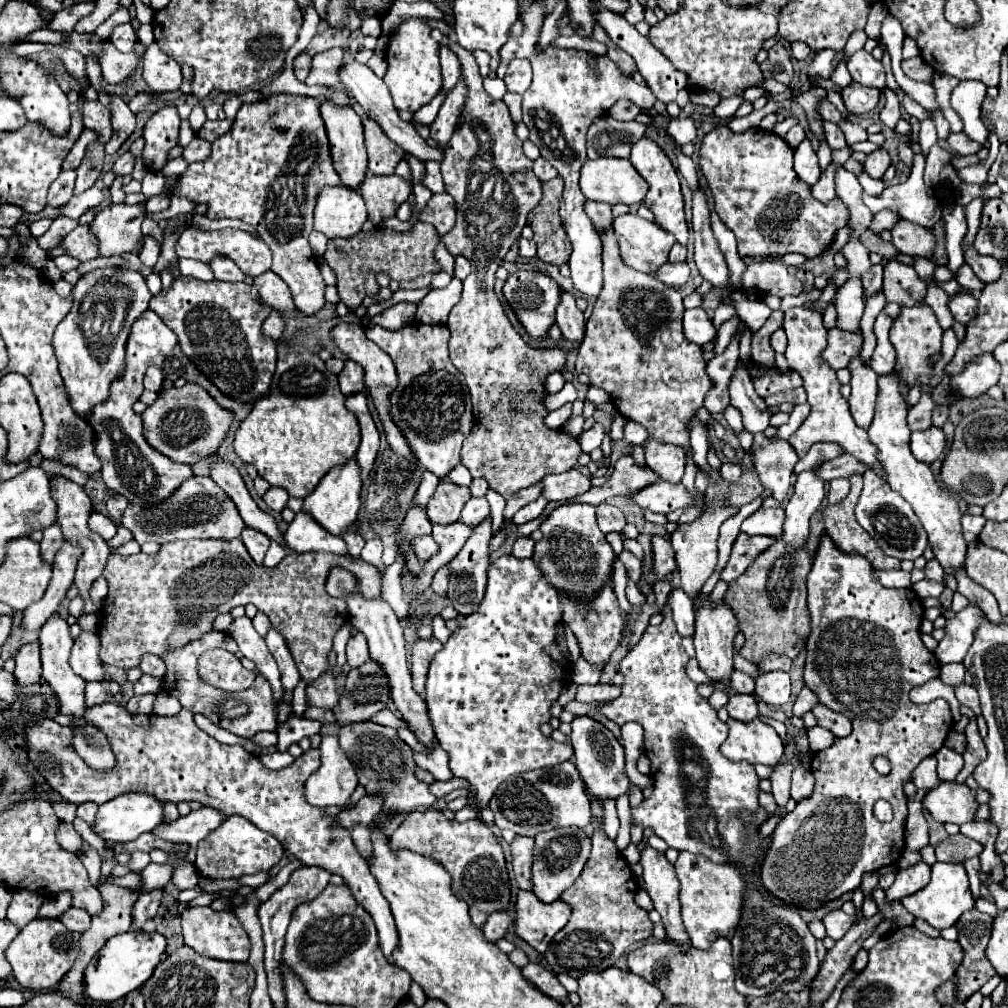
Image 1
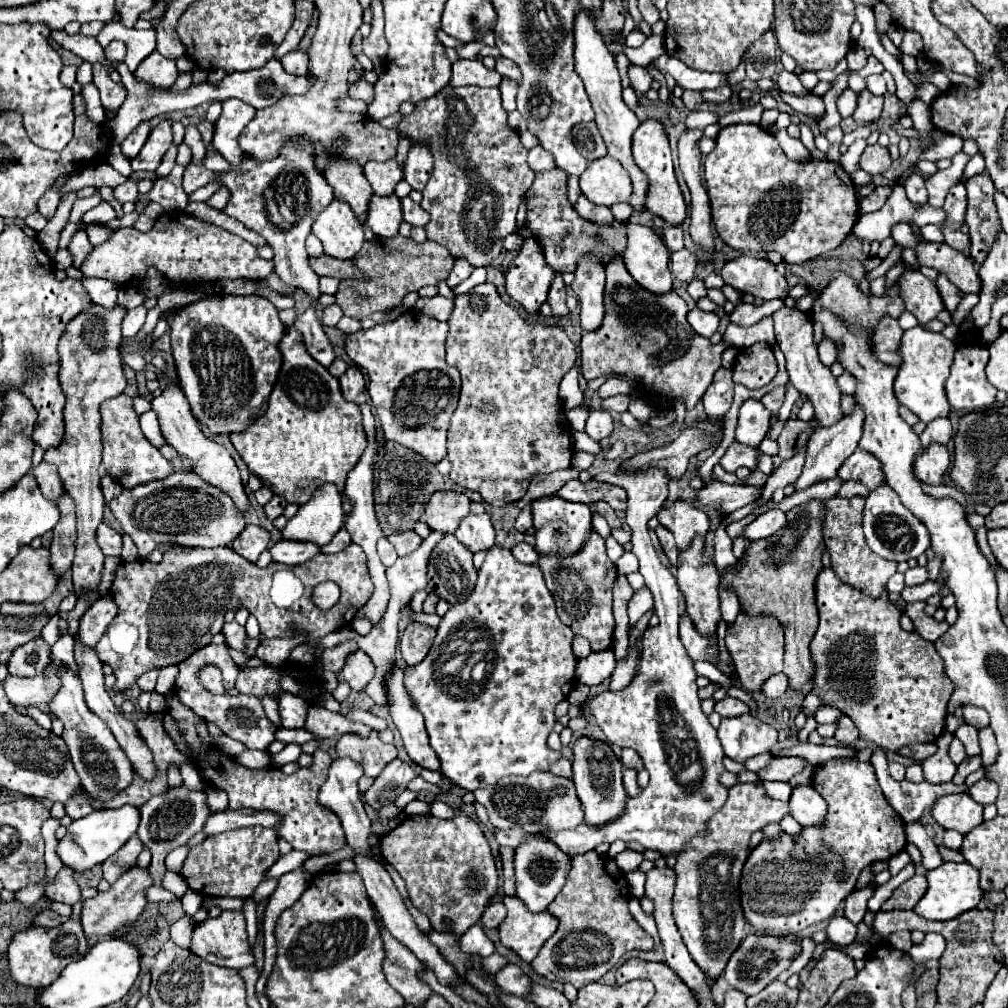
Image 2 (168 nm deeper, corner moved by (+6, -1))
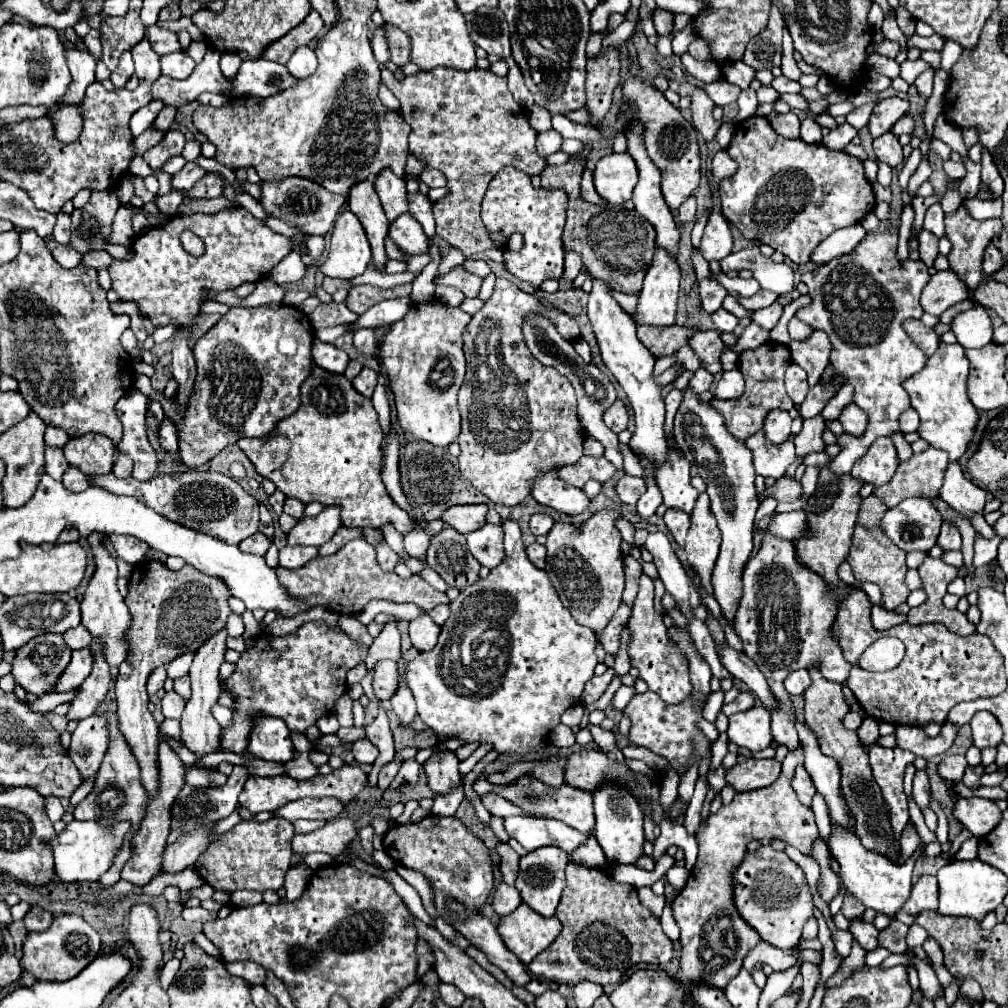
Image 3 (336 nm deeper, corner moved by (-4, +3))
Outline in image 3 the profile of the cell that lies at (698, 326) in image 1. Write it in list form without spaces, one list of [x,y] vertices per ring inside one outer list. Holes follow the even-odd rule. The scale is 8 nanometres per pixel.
[[[720,308],[718,312],[714,312],[712,314],[712,320],[714,320],[714,324],[716,324],[716,328],[720,332],[732,332],[738,326],[738,318],[734,314],[726,312],[724,308]]]

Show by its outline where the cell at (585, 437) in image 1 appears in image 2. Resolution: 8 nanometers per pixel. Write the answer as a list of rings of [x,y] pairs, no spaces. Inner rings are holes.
[[[592,410],[586,422],[586,432],[592,440],[602,440],[608,438],[612,432],[614,424],[612,424],[612,416],[606,410]]]

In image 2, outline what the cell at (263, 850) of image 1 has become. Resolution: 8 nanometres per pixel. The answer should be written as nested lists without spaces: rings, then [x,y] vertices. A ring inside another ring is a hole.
[[[238,828],[216,836],[208,836],[202,844],[190,848],[182,876],[188,886],[206,896],[252,896],[254,888],[264,880],[264,872],[280,858],[278,836],[274,828]]]

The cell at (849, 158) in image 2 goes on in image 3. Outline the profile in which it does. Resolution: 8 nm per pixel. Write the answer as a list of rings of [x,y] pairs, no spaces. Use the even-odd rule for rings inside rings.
[[[886,98],[886,100],[880,100],[876,106],[874,106],[874,112],[870,116],[870,124],[868,124],[868,130],[872,134],[872,138],[878,138],[886,132],[892,130],[892,126],[908,114],[908,108],[910,104],[906,100],[900,100],[900,98]]]

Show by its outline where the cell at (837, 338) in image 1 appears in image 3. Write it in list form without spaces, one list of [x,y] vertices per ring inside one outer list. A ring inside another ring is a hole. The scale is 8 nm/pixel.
[[[906,320],[904,330],[910,334],[910,338],[920,346],[920,350],[928,356],[932,356],[940,344],[940,336],[922,324],[922,320]]]

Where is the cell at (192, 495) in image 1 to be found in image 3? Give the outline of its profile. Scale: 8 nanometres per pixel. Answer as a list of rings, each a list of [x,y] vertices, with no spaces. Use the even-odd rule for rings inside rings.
[[[188,470],[180,476],[160,474],[152,480],[140,482],[132,476],[122,480],[110,472],[110,476],[98,476],[98,480],[90,480],[90,482],[94,486],[106,488],[114,494],[144,498],[146,506],[150,504],[150,508],[154,508],[162,516],[166,516],[178,524],[184,524],[192,530],[214,536],[226,544],[240,544],[242,540],[254,536],[258,532],[258,526],[260,526],[258,500],[254,496],[250,496],[236,480],[232,480],[226,474]]]

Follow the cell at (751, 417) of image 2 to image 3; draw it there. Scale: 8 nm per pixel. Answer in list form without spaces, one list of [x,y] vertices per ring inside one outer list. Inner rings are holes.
[[[772,410],[766,420],[764,420],[764,432],[768,440],[774,440],[774,444],[782,444],[788,440],[788,436],[792,434],[790,430],[792,418],[788,412],[784,410]]]

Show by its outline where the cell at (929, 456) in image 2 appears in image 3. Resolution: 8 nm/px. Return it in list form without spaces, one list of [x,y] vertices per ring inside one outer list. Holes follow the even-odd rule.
[[[950,462],[940,490],[940,498],[966,520],[970,520],[974,514],[984,514],[986,490],[964,478],[958,462]]]

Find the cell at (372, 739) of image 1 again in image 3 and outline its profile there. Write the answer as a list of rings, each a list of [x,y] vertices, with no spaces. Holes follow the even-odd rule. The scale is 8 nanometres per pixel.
[[[358,740],[352,744],[352,754],[358,764],[374,764],[378,758],[378,748],[370,740]]]

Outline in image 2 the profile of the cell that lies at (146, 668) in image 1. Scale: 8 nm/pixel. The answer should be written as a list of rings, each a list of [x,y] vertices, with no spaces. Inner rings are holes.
[[[148,670],[148,672],[144,672],[140,678],[138,678],[138,686],[140,686],[140,690],[154,690],[154,686],[156,686],[156,676],[158,676],[158,670]]]

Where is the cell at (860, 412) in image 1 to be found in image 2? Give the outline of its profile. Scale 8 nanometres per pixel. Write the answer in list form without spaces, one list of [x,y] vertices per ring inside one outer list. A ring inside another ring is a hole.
[[[858,404],[854,406],[854,410],[850,414],[846,414],[838,424],[830,426],[830,428],[818,428],[806,446],[806,464],[804,470],[800,474],[800,478],[794,482],[796,490],[806,490],[822,480],[828,478],[836,478],[836,470],[842,466],[842,462],[856,450],[858,440],[862,436],[862,426],[864,426],[864,410],[858,408]]]

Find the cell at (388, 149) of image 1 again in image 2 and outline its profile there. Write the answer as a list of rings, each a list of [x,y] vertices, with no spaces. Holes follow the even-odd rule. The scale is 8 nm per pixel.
[[[396,156],[392,160],[368,160],[368,164],[364,164],[364,174],[374,190],[374,194],[378,196],[388,196],[394,192],[394,186],[402,180],[402,168],[398,166]]]

